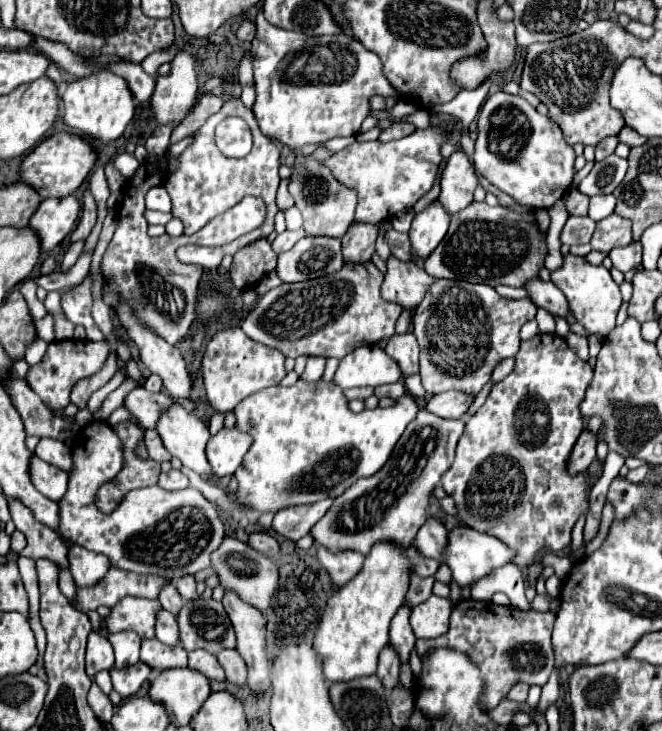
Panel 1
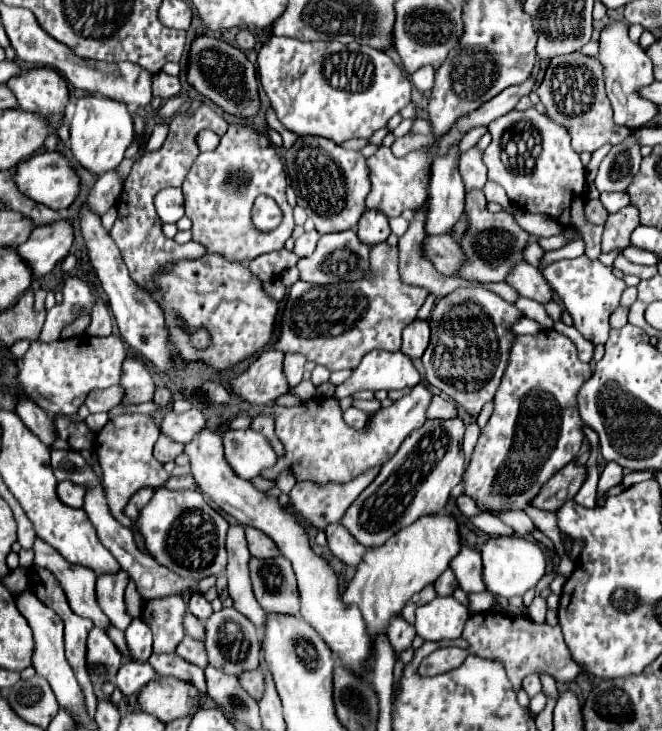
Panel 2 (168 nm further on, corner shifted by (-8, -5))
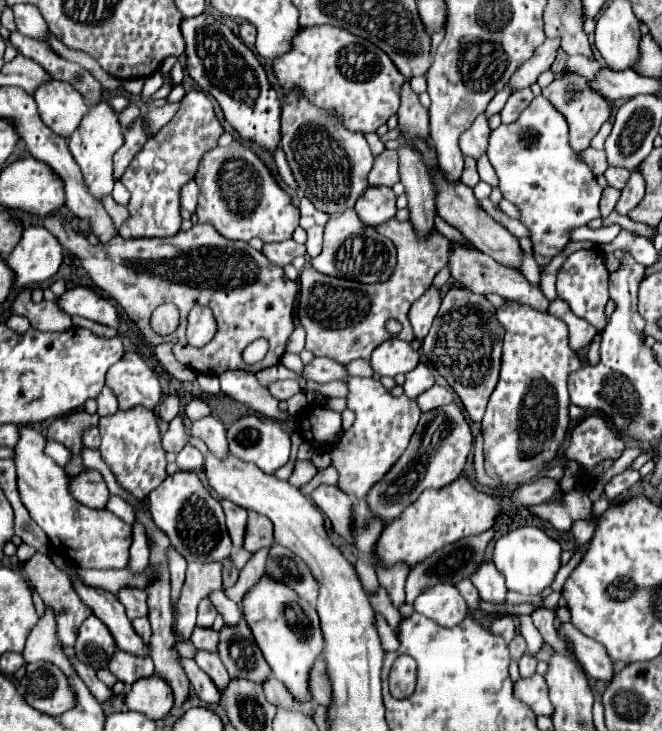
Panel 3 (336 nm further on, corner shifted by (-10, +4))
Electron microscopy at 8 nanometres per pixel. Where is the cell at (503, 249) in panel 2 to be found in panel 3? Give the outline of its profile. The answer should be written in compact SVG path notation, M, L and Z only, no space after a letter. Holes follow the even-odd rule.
M466 157L464 161L466 161L466 167L464 167L464 173L462 173L462 183L468 185L468 187L476 187L476 183L480 181L478 171L476 171L476 161L472 161L470 157Z

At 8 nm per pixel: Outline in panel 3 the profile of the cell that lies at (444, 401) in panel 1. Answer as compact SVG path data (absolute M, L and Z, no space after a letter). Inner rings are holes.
M434 385L434 387L430 387L428 391L424 391L424 393L416 399L416 403L420 405L422 411L432 411L432 409L436 409L436 407L440 407L440 405L452 403L452 393L450 393L446 387Z

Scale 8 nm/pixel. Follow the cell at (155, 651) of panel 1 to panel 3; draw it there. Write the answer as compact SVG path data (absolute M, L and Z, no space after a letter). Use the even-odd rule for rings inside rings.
M182 657L180 659L180 665L182 665L182 669L184 669L184 673L186 673L188 681L190 681L190 685L196 689L198 697L202 701L206 701L206 703L218 703L220 693L218 693L214 681L192 659L184 659Z

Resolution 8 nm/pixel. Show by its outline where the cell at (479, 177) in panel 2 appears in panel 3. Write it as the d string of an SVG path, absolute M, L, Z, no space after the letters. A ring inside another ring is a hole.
M480 115L472 123L472 127L468 131L464 131L464 135L460 135L462 153L472 157L472 159L480 159L488 149L488 137L490 137L488 119L484 115Z

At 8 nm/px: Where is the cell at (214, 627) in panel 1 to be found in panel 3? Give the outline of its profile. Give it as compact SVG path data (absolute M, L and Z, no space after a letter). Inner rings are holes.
M244 617L240 619L240 625L224 625L220 629L218 655L232 679L244 677L262 683L270 675L270 667L264 661Z

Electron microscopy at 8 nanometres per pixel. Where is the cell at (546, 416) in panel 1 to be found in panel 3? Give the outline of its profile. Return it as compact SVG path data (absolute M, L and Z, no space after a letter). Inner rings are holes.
M506 301L502 309L496 311L498 321L504 325L504 351L502 351L502 371L498 385L488 401L486 415L482 419L482 431L484 431L484 469L486 473L508 485L518 487L526 481L532 481L538 477L552 461L556 461L560 447L566 439L568 425L570 425L570 397L568 397L568 377L576 369L582 367L580 357L570 349L568 345L568 327L542 311L534 311L532 307Z

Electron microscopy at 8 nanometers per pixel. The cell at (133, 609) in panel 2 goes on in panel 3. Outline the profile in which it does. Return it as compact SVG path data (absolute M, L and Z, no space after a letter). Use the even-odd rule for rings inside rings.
M135 522L132 531L132 544L130 547L130 573L142 573L148 567L148 541L146 541L146 528Z

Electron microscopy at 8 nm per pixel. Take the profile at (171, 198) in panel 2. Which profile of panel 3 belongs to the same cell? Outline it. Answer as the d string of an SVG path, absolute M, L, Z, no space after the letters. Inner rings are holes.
M190 181L188 185L184 185L184 189L180 189L180 207L192 213L196 209L196 197L198 197L198 185Z

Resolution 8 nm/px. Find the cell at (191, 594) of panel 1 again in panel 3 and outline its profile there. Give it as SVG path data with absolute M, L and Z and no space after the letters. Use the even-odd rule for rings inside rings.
M208 599L200 601L200 605L198 605L198 623L196 625L212 627L214 619L216 619L216 607Z

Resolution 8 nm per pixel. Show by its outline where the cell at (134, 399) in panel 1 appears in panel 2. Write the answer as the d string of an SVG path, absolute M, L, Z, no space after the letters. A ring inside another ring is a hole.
M192 408L184 414L176 414L168 410L162 422L162 432L168 438L174 438L176 442L182 442L182 444L188 444L204 428L206 428L206 418L198 408Z

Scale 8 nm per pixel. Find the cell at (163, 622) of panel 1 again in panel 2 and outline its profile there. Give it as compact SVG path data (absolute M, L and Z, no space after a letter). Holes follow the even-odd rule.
M184 636L184 640L178 644L176 654L182 656L186 662L192 662L192 664L200 666L202 670L208 666L208 658L206 658L204 642L194 642L190 636Z

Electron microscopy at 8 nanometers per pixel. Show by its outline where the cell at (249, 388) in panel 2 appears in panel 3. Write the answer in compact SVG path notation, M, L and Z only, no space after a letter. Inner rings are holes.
M286 379L286 381L272 381L268 385L268 391L272 393L272 397L276 397L278 401L286 401L290 399L292 395L296 395L300 391L300 383L294 381L294 379Z

